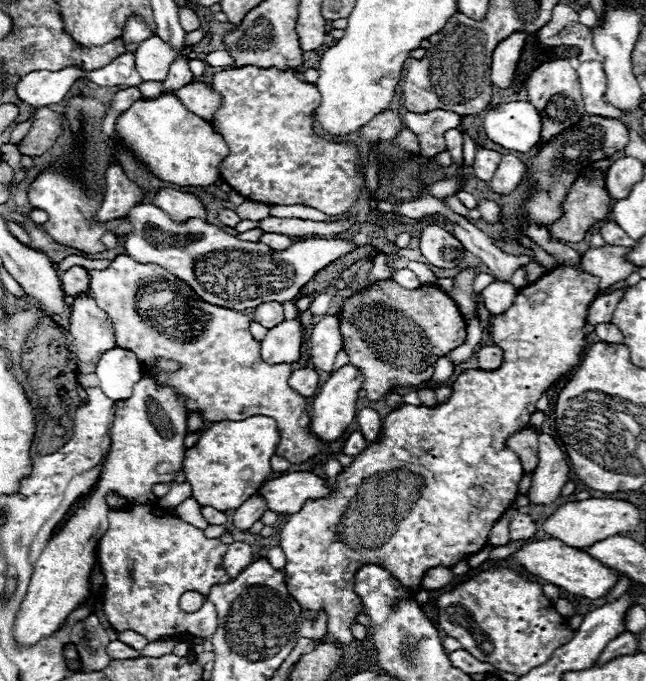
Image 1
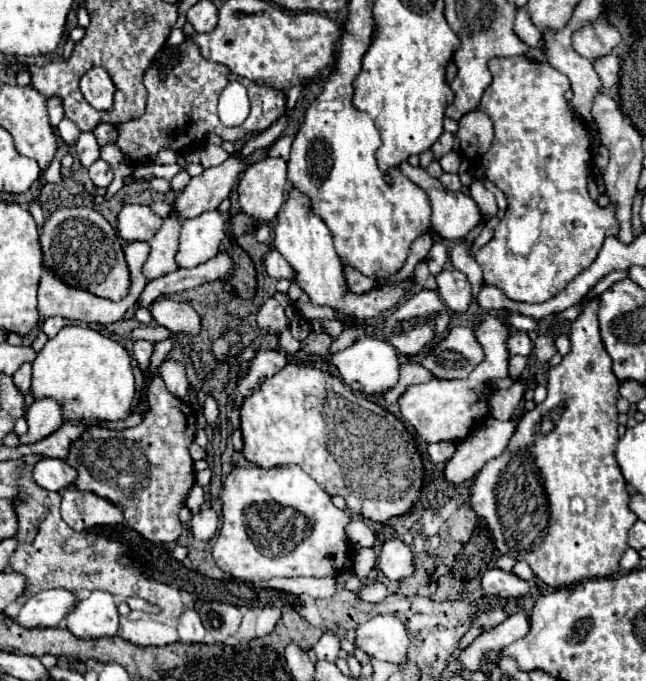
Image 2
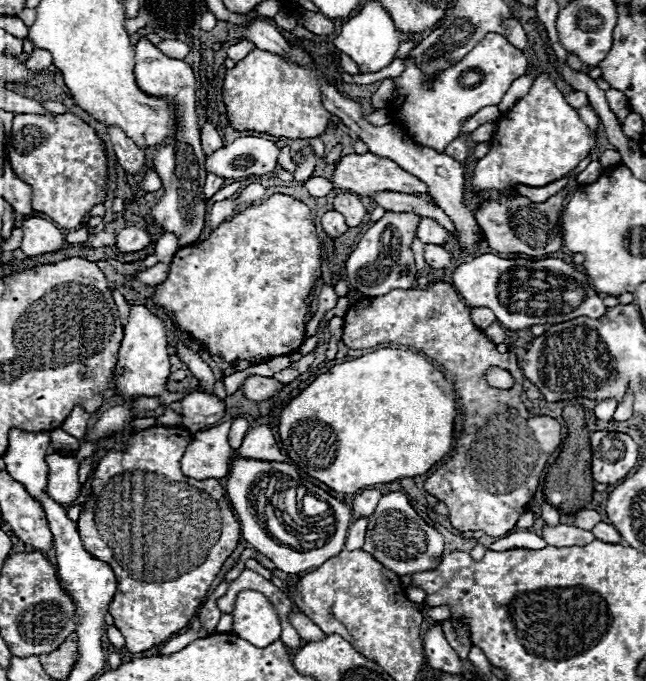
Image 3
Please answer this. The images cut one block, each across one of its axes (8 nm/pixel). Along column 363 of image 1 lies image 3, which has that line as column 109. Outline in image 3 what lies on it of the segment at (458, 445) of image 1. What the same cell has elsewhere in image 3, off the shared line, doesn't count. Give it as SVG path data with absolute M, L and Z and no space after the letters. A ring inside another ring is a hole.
M152 426L148 430L140 430L140 432L134 432L128 442L126 442L126 448L122 452L108 452L96 466L94 470L94 480L92 480L92 496L88 500L88 504L84 504L82 512L80 512L80 518L78 518L78 532L80 532L80 538L84 542L84 548L98 560L110 564L110 568L114 570L116 574L116 582L118 582L118 588L116 588L116 594L110 602L110 614L114 616L114 626L122 632L124 640L126 640L126 648L128 652L136 654L136 652L144 652L144 650L150 650L152 646L158 646L158 644L164 644L168 640L168 636L172 636L174 632L182 630L188 626L190 618L194 616L196 608L200 606L200 602L204 600L208 588L212 586L216 574L220 572L224 560L232 554L232 550L236 548L238 544L238 538L240 538L240 524L236 520L236 516L232 514L228 502L222 502L226 496L224 496L224 488L218 480L214 478L208 478L208 480L192 480L188 476L182 474L180 470L180 458L186 450L186 446L190 444L192 440L192 434L186 432L186 428L178 428L178 426L172 426L172 428L164 428L164 426Z

